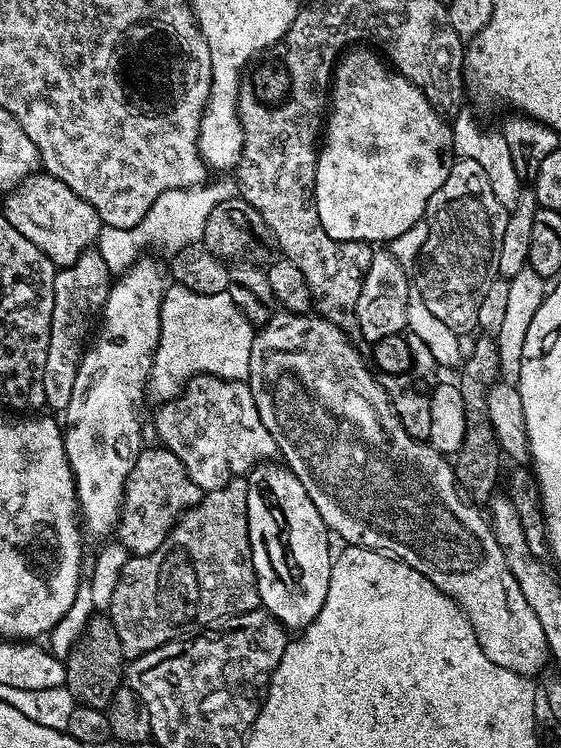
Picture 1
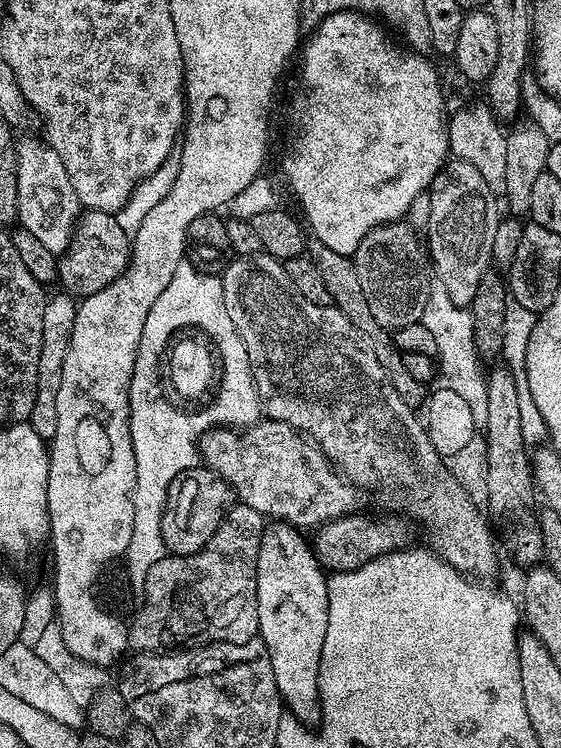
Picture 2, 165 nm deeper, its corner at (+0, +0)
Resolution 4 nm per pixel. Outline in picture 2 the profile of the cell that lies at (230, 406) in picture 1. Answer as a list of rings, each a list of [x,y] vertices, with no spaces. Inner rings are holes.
[[[260,422],[241,432],[221,426],[205,432],[198,441],[198,447],[203,463],[232,487],[239,503],[258,510],[273,521],[290,524],[301,530],[315,530],[329,520],[351,516],[359,509],[356,507],[360,504],[361,493],[356,485],[337,471],[332,461],[327,460],[319,448],[297,438],[282,424]]]

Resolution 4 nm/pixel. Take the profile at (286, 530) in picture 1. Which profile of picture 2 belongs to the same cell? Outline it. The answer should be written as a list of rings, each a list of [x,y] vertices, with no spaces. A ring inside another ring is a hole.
[[[283,522],[269,523],[264,529],[256,571],[258,639],[270,654],[274,682],[285,709],[302,723],[316,726],[320,722],[318,674],[322,642],[326,642],[328,576],[304,536],[301,529]]]

